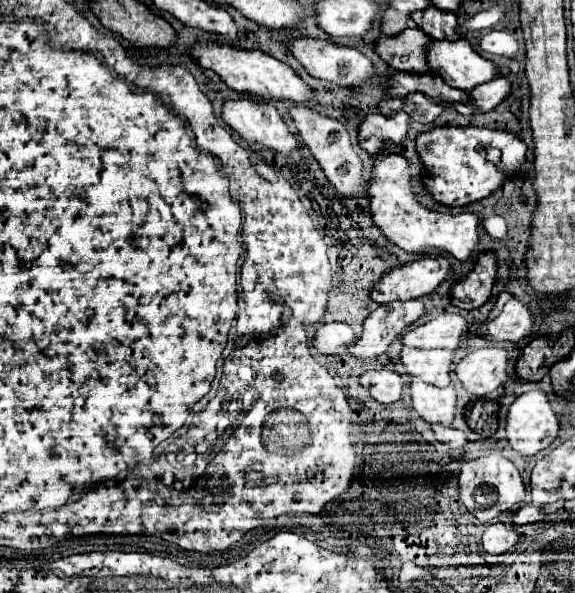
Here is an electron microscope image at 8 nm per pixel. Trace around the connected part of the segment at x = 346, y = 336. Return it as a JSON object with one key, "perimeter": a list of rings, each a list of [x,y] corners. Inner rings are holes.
{"perimeter":[[[333,321],[333,323],[325,323],[325,325],[317,327],[315,337],[313,337],[313,347],[319,353],[341,355],[341,353],[345,353],[347,345],[353,345],[353,341],[355,341],[353,329],[347,323]]]}

